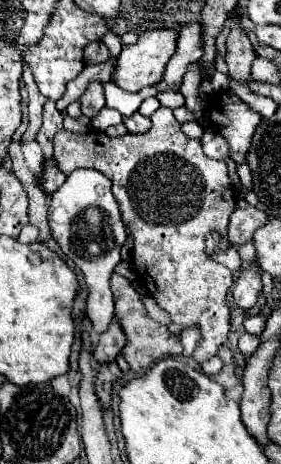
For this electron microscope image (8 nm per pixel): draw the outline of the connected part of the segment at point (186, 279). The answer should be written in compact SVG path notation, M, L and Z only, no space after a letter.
M159 107L159 109L151 115L151 123L153 123L153 127L151 127L147 133L143 133L143 135L131 135L131 133L127 133L127 135L115 137L115 139L107 137L107 135L101 133L101 131L73 133L73 131L61 129L61 131L55 135L55 155L53 155L53 157L55 157L59 169L61 169L65 175L69 175L69 173L73 173L75 169L81 169L81 167L91 167L91 169L97 169L97 171L101 171L105 177L111 179L111 183L113 183L113 195L115 195L115 199L117 199L117 203L119 203L119 209L121 209L121 215L123 215L123 223L127 225L129 233L131 233L131 239L133 239L133 267L135 267L139 279L143 279L141 285L143 285L143 287L149 291L149 295L171 315L171 321L173 321L173 323L181 325L183 329L189 329L189 327L195 327L195 325L201 329L201 339L199 339L199 343L197 343L197 347L195 347L195 351L193 351L193 357L195 357L197 363L205 363L205 361L209 361L211 357L215 357L215 355L219 353L219 347L227 341L227 335L229 335L229 329L231 329L231 323L229 323L229 305L227 305L227 291L229 291L229 287L231 287L231 283L233 283L231 271L229 271L227 267L223 267L223 265L211 261L211 259L207 257L207 253L205 253L205 235L207 235L209 231L217 231L221 236L222 240L220 241L219 249L216 250L215 253L219 253L222 249L231 245L229 237L227 237L227 227L229 227L229 217L231 217L231 213L235 211L235 189L233 189L231 179L229 179L229 175L227 175L227 165L225 165L223 161L215 161L215 159L207 157L207 155L203 153L201 141L199 141L199 139L189 139L189 137L181 131L179 121L173 117L173 113L171 113L169 107Z

